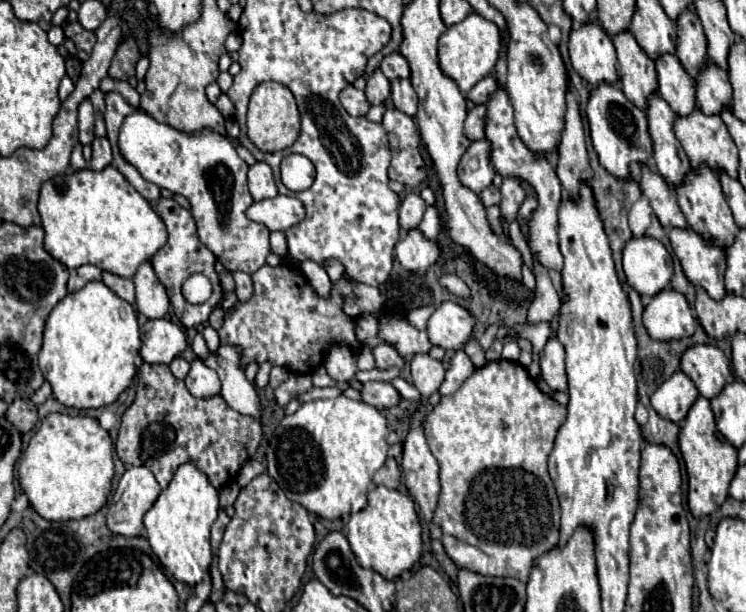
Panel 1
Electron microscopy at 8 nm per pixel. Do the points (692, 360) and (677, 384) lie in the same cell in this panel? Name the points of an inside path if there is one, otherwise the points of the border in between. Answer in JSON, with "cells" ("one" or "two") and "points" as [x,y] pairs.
{"cells":"two","points":[[680,368],[692,379],[694,385],[698,388],[699,395]]}

